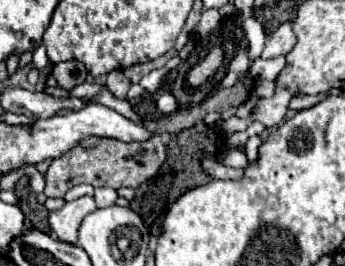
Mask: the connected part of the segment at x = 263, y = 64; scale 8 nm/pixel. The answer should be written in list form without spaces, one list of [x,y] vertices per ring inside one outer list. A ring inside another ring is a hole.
[[[279,55],[275,59],[255,59],[251,61],[249,69],[251,69],[251,75],[253,79],[267,79],[267,81],[275,81],[277,75],[281,73],[281,69],[285,67],[285,55]]]

